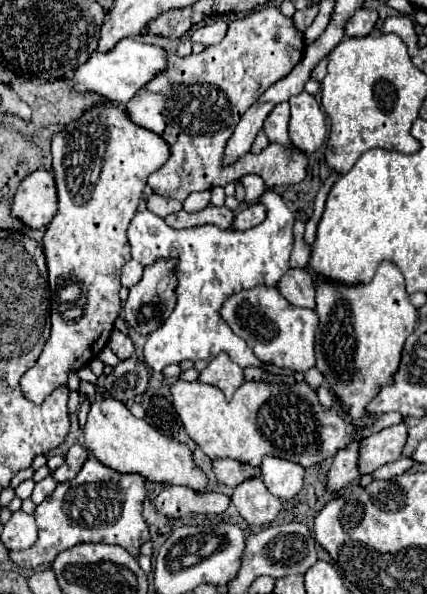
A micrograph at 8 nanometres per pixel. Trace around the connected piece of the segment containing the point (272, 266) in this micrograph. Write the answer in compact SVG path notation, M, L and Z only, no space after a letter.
M266 191L260 199L266 207L266 219L248 229L248 231L230 231L218 229L212 225L192 227L184 231L172 231L162 217L150 211L138 211L128 227L128 243L132 247L132 259L138 263L152 265L156 259L174 257L178 261L176 275L178 275L178 303L166 323L148 335L144 345L144 361L152 371L162 371L170 363L180 363L184 359L204 359L212 361L220 351L226 351L234 363L242 369L248 365L262 367L274 375L292 375L288 369L272 367L268 363L260 363L252 349L232 335L232 329L220 319L220 303L228 295L234 295L242 289L252 289L254 285L266 283L274 287L280 281L280 275L288 271L288 259L294 243L292 225L294 213L282 201L280 195Z

